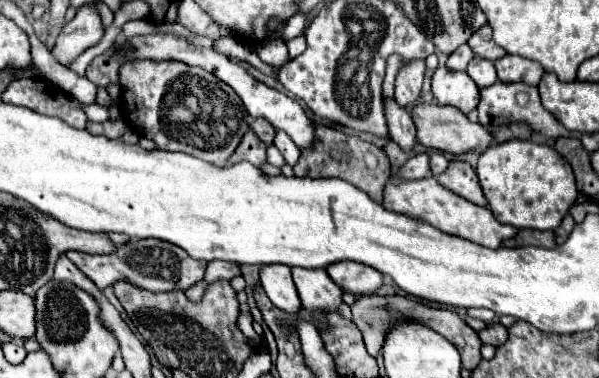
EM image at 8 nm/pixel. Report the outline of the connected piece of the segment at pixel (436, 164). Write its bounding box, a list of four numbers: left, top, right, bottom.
[430,154,448,176]

